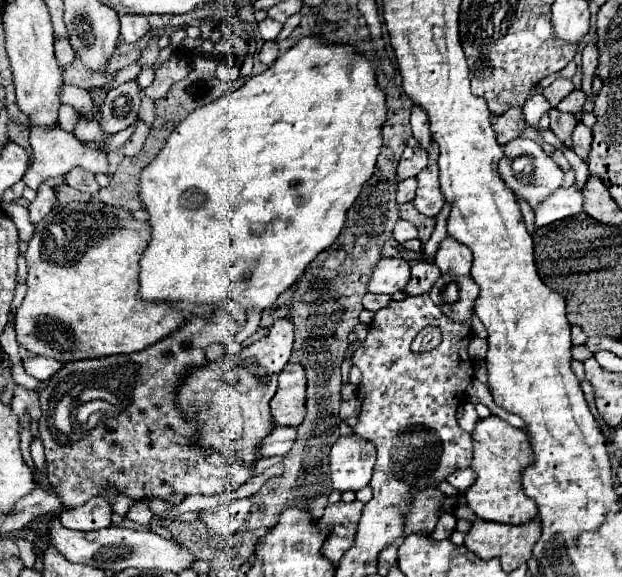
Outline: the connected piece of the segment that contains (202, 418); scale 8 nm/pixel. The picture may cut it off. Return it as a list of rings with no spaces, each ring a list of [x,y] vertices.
[[[278,318],[268,334],[252,342],[240,352],[240,358],[220,358],[200,372],[186,376],[178,392],[178,404],[188,418],[198,420],[200,434],[196,442],[206,450],[222,450],[224,454],[240,452],[244,464],[256,460],[260,440],[272,430],[270,400],[276,394],[276,380],[288,364],[294,342],[294,324],[290,318]]]

